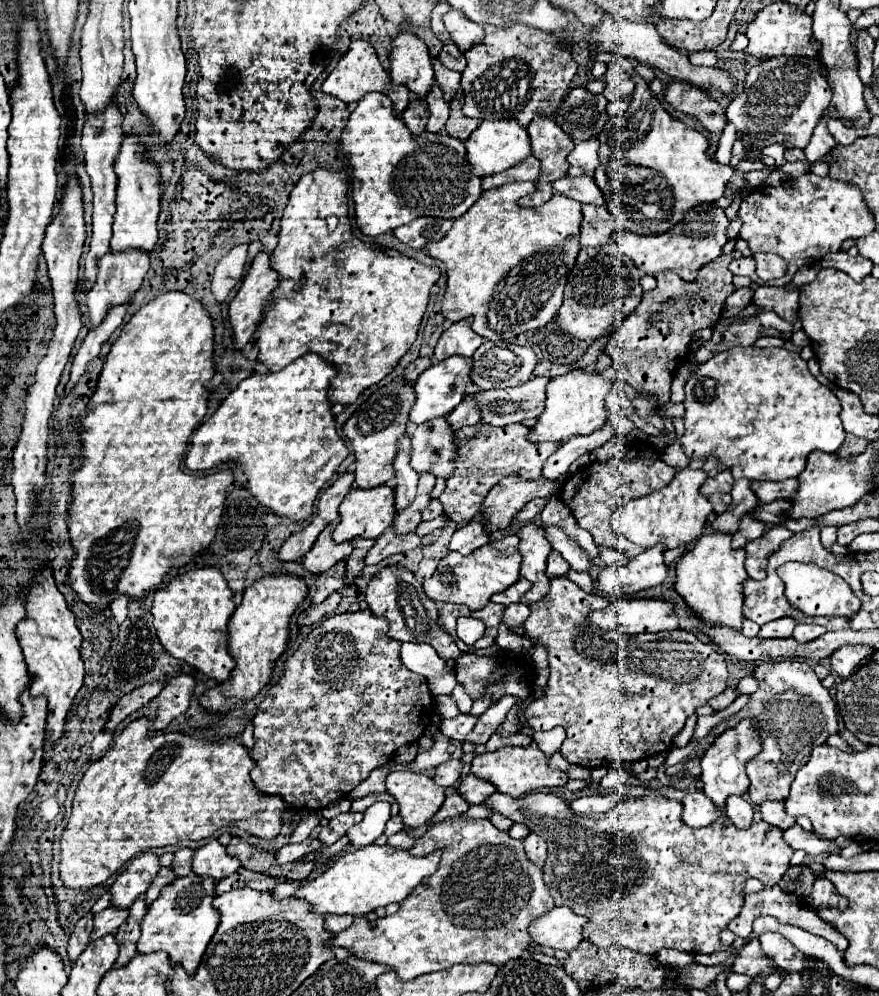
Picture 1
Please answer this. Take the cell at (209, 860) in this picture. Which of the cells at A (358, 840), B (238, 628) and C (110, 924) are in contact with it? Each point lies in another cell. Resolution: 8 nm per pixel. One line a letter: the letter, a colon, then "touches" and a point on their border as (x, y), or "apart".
A: apart
B: apart
C: apart

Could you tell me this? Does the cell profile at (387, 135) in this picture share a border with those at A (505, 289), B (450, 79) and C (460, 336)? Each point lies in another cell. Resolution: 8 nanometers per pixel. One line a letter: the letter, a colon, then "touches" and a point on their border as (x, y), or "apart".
A: touches (470, 207)
B: apart
C: apart

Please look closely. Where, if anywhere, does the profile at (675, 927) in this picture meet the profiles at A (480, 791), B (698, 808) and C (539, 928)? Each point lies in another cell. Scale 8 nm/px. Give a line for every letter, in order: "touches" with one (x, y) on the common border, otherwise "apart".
A: touches (488, 797)
B: touches (695, 827)
C: touches (575, 913)

